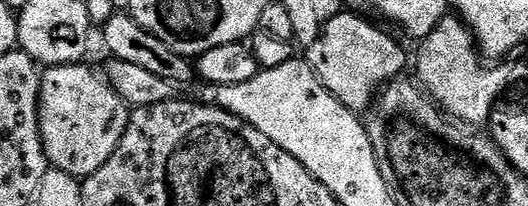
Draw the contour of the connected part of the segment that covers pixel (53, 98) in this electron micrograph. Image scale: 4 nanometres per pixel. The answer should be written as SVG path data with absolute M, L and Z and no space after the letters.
M79 62L44 68L40 72L41 99L37 103L37 115L41 118L41 144L50 168L73 175L79 181L95 174L109 160L111 153L115 153L131 114L129 104L121 100L121 94L109 83L108 78L100 74L97 76L91 68L85 66L84 62Z

